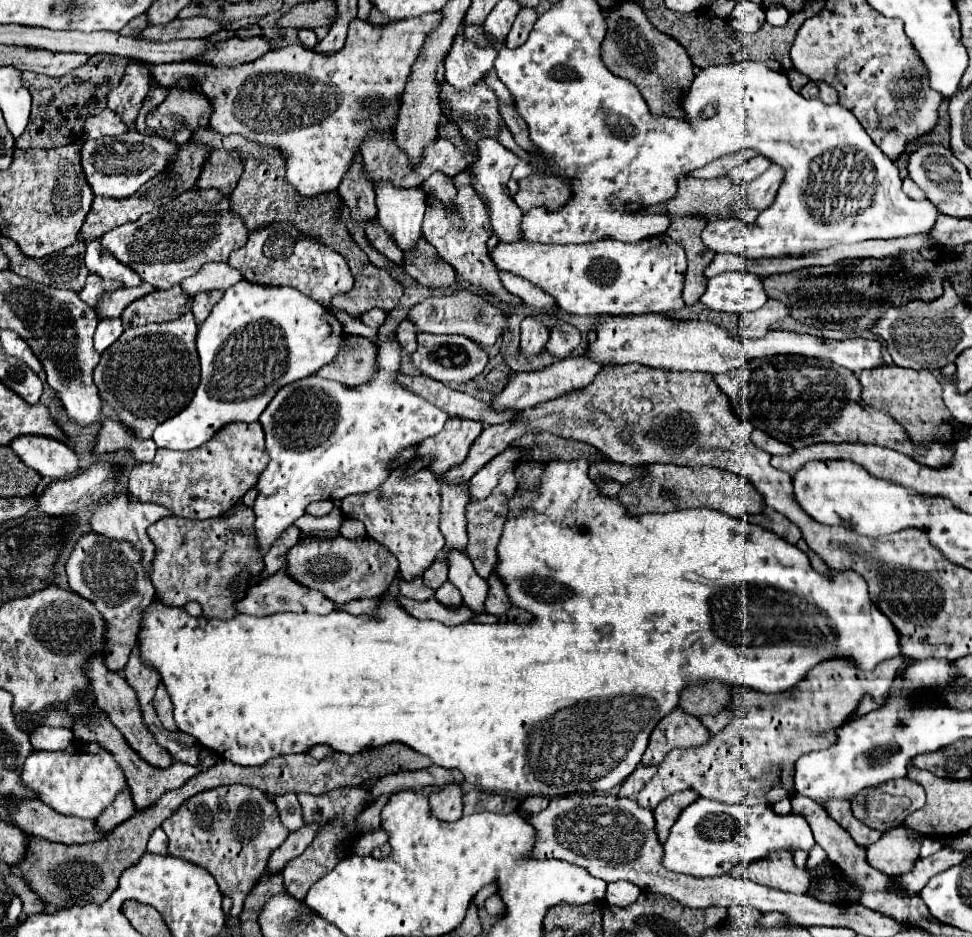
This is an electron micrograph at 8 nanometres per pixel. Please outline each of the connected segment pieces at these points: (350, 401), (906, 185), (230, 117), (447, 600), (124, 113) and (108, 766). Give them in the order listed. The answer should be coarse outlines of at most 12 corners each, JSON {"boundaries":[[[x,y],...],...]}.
{"boundaries":[[[394,331],[352,389],[312,375],[260,415],[262,553],[310,503],[376,489],[448,413],[400,385]],[[910,177],[904,179],[902,191],[912,199],[924,199],[924,191],[912,183]],[[440,13],[360,19],[328,59],[292,45],[194,75],[210,127],[280,149],[300,195],[338,189],[394,129]],[[448,581],[434,599],[446,607],[460,607],[462,595]],[[132,59],[122,83],[108,93],[108,109],[134,123],[150,89],[144,61]],[[34,751],[22,783],[62,815],[96,819],[126,787],[108,751]]]}

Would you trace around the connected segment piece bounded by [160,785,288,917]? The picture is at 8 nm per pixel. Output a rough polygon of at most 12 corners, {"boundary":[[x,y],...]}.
{"boundary":[[222,785],[160,827],[172,857],[232,897],[262,877],[288,837],[274,799]]}

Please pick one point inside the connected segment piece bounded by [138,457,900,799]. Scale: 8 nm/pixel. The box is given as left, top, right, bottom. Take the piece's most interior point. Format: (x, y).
(624, 607)

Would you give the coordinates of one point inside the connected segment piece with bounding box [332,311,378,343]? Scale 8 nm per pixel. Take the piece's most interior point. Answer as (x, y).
(351, 324)

